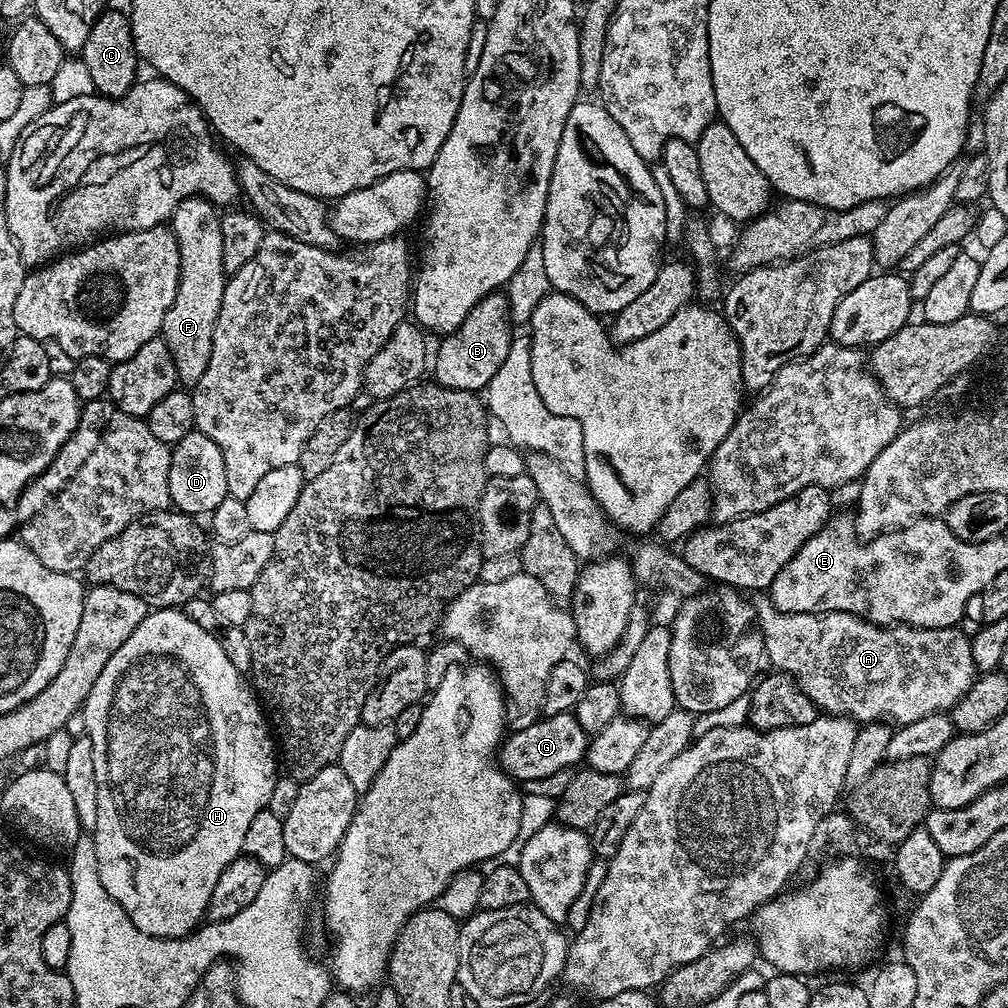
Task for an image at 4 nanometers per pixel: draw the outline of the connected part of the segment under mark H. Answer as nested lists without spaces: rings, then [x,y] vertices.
[[[179,607],[157,608],[149,611],[138,630],[110,654],[98,682],[90,686],[90,694],[82,709],[84,731],[94,746],[94,778],[98,782],[98,822],[94,829],[96,857],[98,858],[98,878],[110,894],[130,914],[130,922],[151,936],[189,936],[205,919],[210,894],[218,883],[218,874],[230,866],[242,854],[242,838],[254,818],[270,802],[270,790],[278,775],[278,748],[270,731],[270,721],[245,673],[238,671],[230,663],[230,658],[222,651],[222,646],[214,634],[202,630],[198,622],[190,619]]]

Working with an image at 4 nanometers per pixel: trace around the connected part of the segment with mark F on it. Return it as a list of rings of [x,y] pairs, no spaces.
[[[200,195],[183,200],[172,214],[170,227],[180,247],[180,281],[174,302],[170,310],[166,310],[166,318],[160,327],[162,338],[170,350],[170,358],[174,358],[176,379],[181,385],[195,386],[206,374],[206,366],[210,366],[210,350],[214,346],[214,326],[218,322],[218,310],[222,306],[222,294],[226,283],[226,273],[222,266],[222,226],[221,213],[217,205],[204,200]]]

